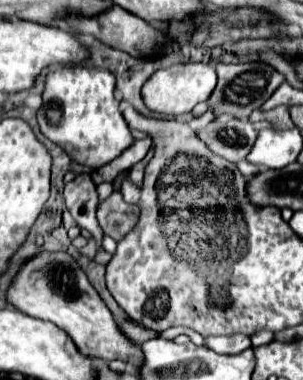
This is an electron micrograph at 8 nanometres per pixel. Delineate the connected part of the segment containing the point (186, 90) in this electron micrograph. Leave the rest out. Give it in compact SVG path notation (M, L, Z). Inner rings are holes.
M183 61L155 71L151 79L147 79L147 83L143 85L141 95L151 111L165 115L181 115L181 113L189 113L197 103L207 101L215 85L217 85L217 73L213 65L203 61Z

